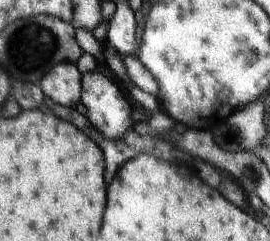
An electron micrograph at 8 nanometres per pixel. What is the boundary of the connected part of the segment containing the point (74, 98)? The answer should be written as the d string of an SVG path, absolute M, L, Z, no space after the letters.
M61 62L42 78L39 84L45 99L66 108L76 108L81 102L82 74L73 62Z

